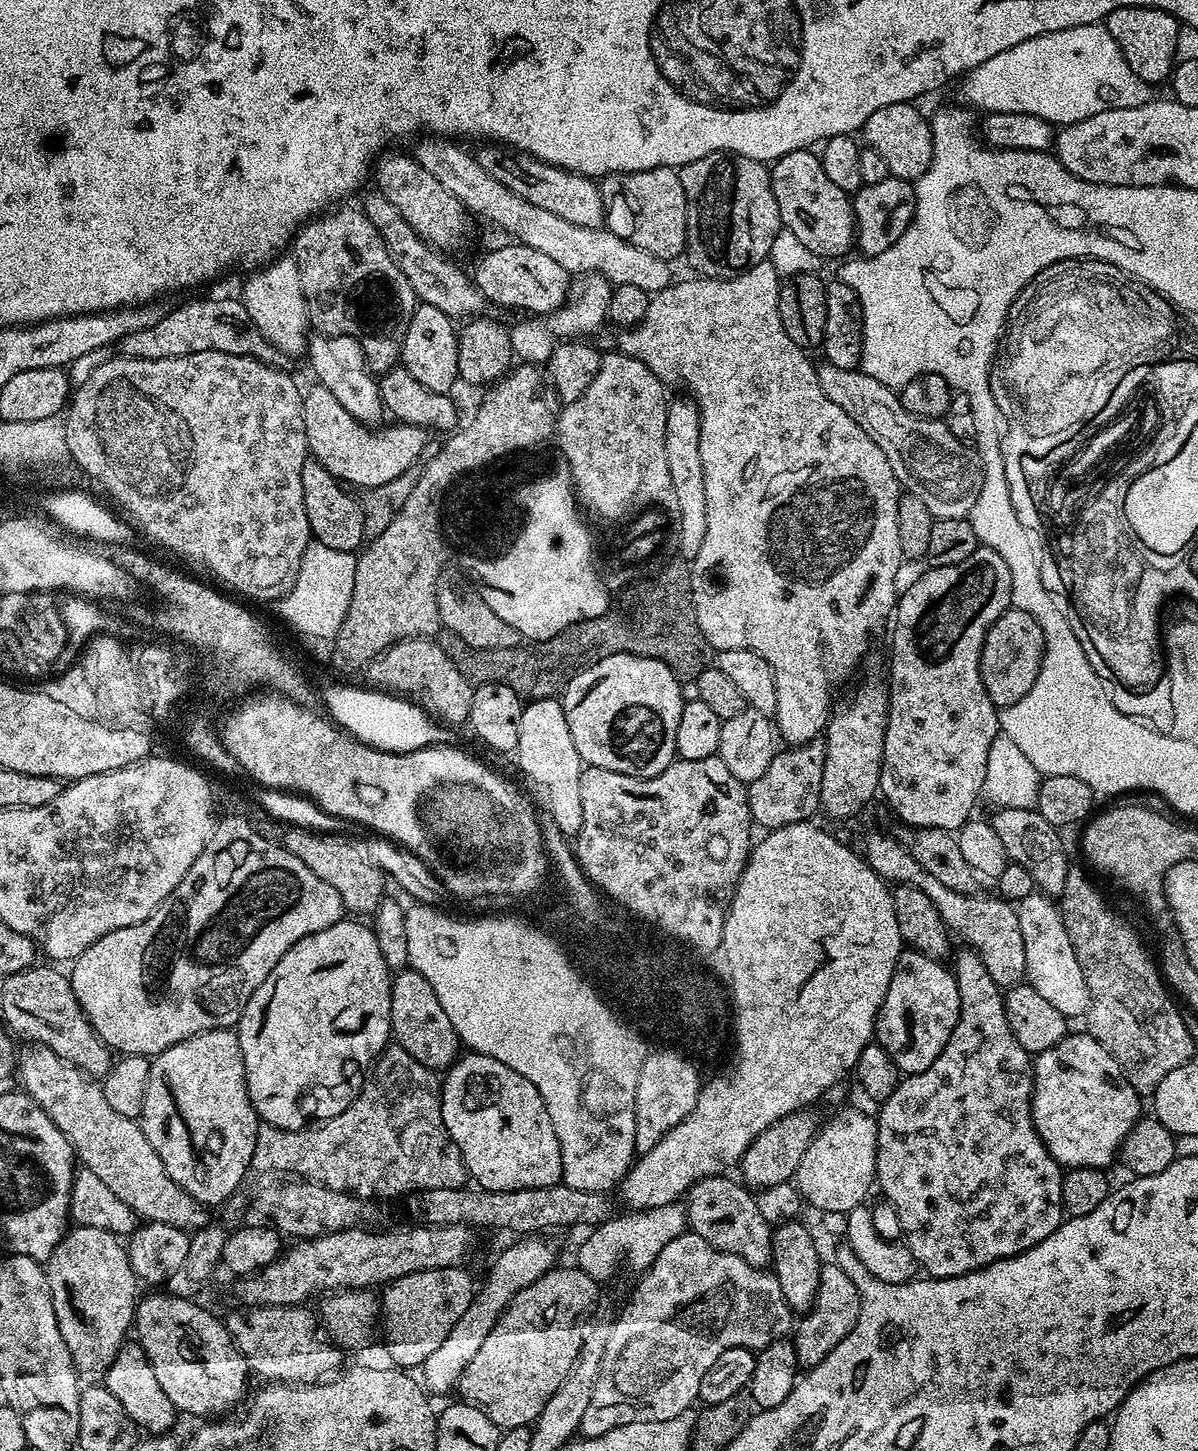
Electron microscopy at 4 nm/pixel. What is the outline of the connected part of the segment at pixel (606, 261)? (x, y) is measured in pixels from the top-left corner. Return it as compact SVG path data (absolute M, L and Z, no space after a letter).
M424 138L414 151L414 159L454 198L464 203L469 213L485 216L492 223L497 224L504 232L509 232L513 241L530 246L534 250L542 250L549 258L554 258L558 266L562 266L569 274L596 273L604 276L611 285L625 284L638 286L638 290L649 294L663 292L672 287L673 265L669 261L658 258L628 240L615 236L607 227L587 228L574 226L574 222L566 222L566 218L558 218L558 214L550 214L550 210L542 210L542 206L530 206L526 198L518 198L514 190L502 186L498 178L490 178L482 166L478 166L475 155L464 148L458 148L444 138Z

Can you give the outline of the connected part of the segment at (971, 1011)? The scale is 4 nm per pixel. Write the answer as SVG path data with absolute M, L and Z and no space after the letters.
M961 947L961 952L955 953L956 964L954 971L958 982L958 994L960 995L960 1017L938 1058L926 1070L905 1075L900 1084L880 1105L880 1112L876 1116L876 1180L878 1188L884 1191L883 1199L894 1206L894 1210L900 1219L900 1230L903 1243L907 1244L914 1254L917 1265L924 1268L929 1277L950 1278L977 1272L985 1268L987 1264L998 1262L1002 1258L1017 1256L1020 1252L1030 1250L1042 1238L1054 1234L1054 1230L1062 1223L1062 1166L1046 1150L1042 1138L1036 1133L1036 1127L1032 1121L1032 1070L1030 1067L1030 1054L1014 1038L1010 1030L1010 1022L1006 1018L1004 1009L1004 992L1000 985L990 978L986 966L982 966L982 958L973 952L971 948Z

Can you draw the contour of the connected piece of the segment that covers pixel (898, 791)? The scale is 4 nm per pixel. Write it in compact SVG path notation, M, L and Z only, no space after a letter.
M983 546L977 547L966 562L958 562L958 566L938 566L929 567L928 572L924 572L908 589L901 591L898 596L898 603L894 609L894 621L896 629L892 632L892 673L886 679L888 690L888 721L884 731L884 761L880 767L880 787L879 795L884 795L886 803L892 807L892 812L904 824L909 824L909 829L918 828L941 828L950 833L955 833L963 824L967 824L973 815L972 807L976 804L976 799L981 799L984 791L984 779L986 778L986 758L990 754L990 742L1000 732L1000 712L990 702L990 694L986 694L986 686L982 682L980 673L980 659L982 658L982 646L986 634L990 630L992 623L1008 609L1012 602L1010 586L1010 566L998 558L994 550Z

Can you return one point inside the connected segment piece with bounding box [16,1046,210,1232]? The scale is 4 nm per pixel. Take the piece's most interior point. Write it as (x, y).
(112, 1146)

